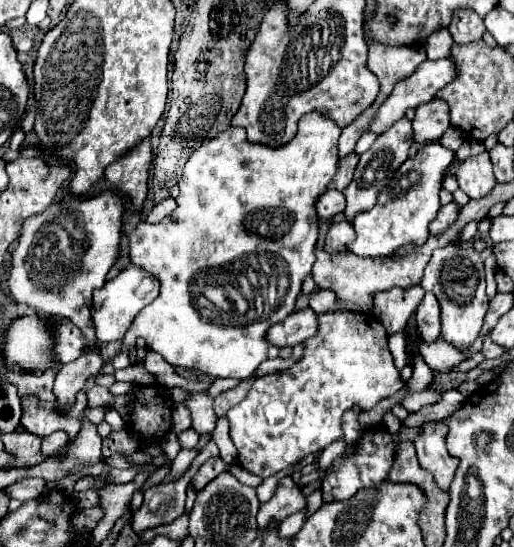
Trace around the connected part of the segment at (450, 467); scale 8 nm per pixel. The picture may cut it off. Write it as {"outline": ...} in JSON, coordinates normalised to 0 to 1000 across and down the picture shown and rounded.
{"outline":[[[831,770],[815,781],[815,795],[804,806],[815,850],[835,865],[842,865],[858,894],[874,894],[885,857],[893,850],[893,839],[870,828],[866,799],[870,799],[870,777],[862,770]]]}

